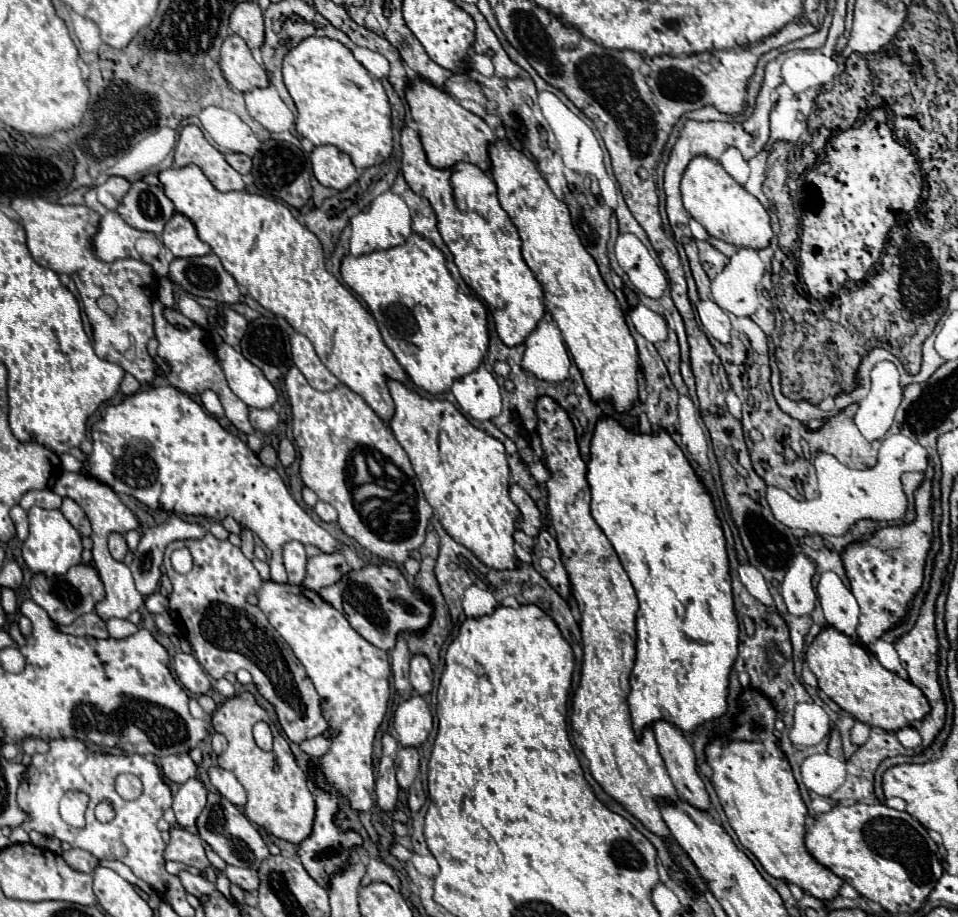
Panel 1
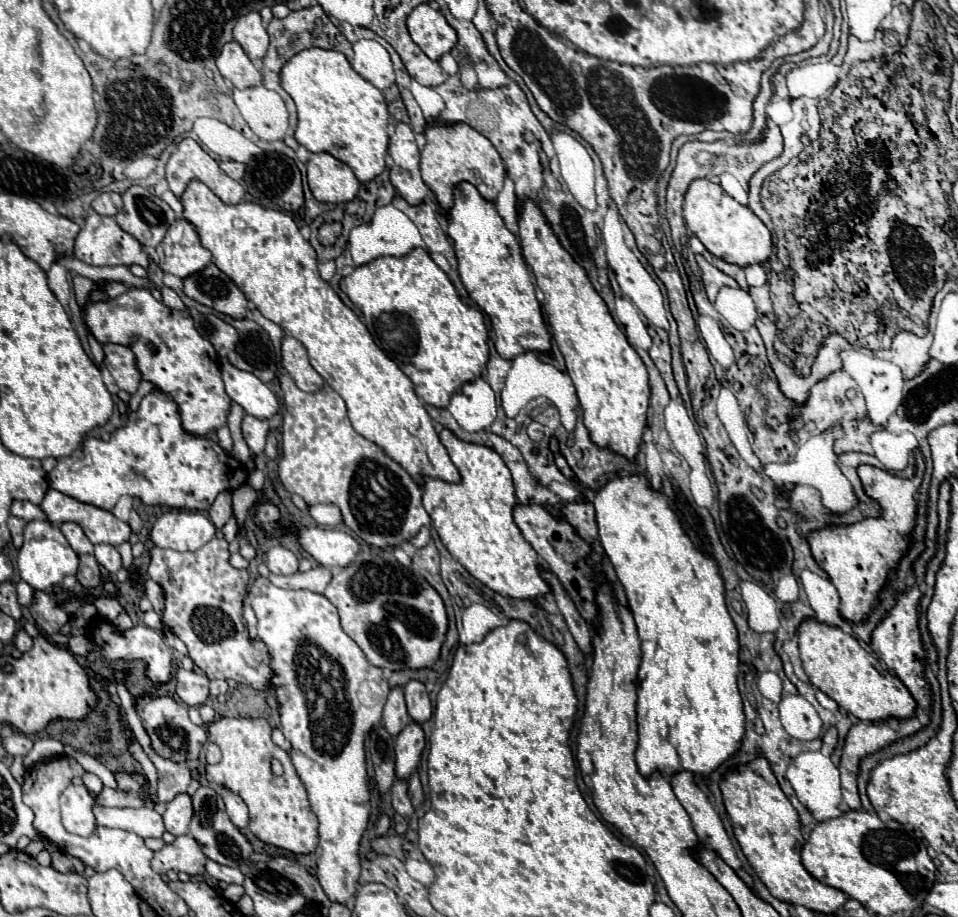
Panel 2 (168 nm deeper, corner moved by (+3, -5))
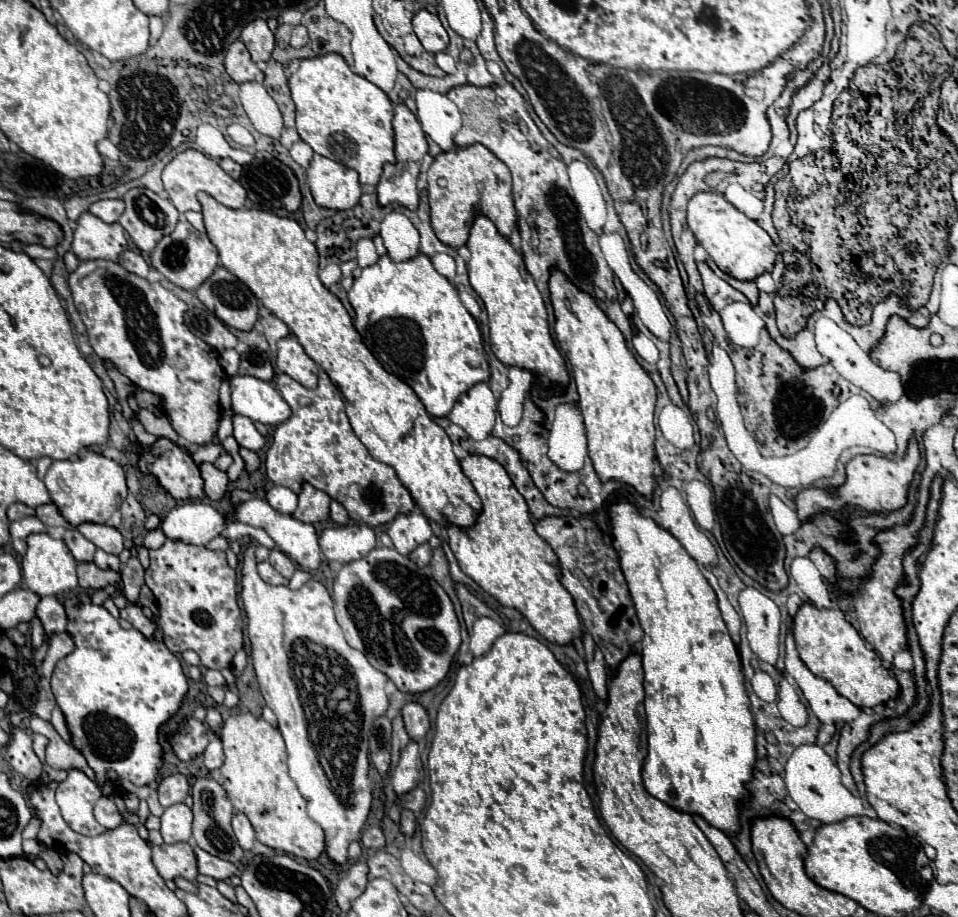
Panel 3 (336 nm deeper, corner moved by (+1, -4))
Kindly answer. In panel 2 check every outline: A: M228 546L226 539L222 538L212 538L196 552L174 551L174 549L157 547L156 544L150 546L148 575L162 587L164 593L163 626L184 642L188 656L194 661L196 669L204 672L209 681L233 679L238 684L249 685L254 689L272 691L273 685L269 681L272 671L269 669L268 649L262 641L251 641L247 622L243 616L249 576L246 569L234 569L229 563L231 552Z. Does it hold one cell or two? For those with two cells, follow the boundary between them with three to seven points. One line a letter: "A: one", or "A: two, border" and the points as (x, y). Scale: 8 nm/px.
A: one

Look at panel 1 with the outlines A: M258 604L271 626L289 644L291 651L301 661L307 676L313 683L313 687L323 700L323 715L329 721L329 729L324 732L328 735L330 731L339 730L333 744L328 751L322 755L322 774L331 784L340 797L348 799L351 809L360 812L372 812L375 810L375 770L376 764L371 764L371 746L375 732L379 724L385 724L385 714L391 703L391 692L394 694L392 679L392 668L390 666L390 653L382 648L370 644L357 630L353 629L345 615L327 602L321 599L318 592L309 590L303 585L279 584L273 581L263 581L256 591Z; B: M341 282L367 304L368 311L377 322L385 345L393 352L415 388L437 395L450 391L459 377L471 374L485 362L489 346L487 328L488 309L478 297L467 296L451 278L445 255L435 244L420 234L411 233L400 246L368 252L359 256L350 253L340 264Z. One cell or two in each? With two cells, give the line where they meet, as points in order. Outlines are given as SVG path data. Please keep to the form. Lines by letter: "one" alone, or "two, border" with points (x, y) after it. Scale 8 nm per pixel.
A: one
B: one

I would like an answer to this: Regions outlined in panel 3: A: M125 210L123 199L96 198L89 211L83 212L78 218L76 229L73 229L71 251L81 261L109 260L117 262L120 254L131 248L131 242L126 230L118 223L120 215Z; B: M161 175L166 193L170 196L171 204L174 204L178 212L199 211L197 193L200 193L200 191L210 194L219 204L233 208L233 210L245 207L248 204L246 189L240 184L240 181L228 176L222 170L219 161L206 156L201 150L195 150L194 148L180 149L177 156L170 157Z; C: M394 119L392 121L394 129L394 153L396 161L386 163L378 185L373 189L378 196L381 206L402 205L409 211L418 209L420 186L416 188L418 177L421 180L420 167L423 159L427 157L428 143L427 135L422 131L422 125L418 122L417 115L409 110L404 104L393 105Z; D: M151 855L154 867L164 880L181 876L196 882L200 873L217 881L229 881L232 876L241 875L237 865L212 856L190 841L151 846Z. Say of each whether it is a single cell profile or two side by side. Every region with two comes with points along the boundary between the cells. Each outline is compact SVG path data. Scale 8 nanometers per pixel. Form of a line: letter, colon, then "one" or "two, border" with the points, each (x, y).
A: two, border (88, 211), (107, 223), (117, 223)
B: one
C: one
D: two, border (193, 844), (192, 849), (199, 872)

